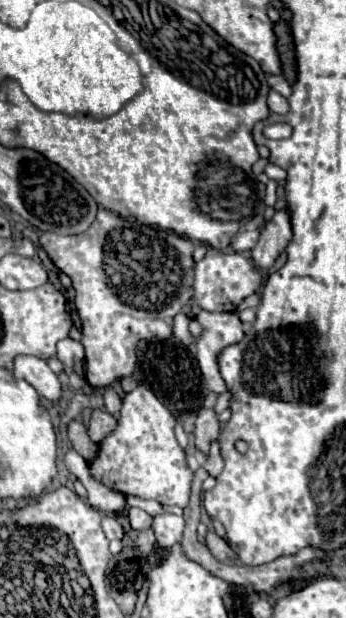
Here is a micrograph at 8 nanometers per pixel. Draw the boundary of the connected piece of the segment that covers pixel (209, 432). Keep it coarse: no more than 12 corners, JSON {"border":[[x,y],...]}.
{"border":[[203,408],[195,422],[195,446],[209,452],[221,424],[213,408]]}

